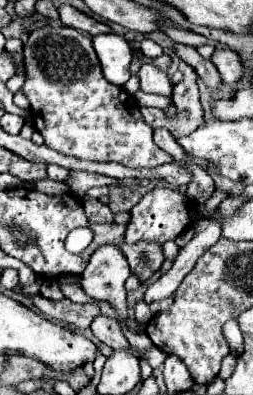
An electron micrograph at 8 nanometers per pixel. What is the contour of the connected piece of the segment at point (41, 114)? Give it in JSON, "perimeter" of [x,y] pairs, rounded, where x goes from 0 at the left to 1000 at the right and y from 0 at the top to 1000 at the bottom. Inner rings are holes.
{"perimeter":[[[174,63],[158,73],[134,73],[95,109],[95,175],[103,175],[103,210],[95,210],[87,230],[103,235],[103,246],[119,256],[126,316],[142,322],[142,332],[166,337],[166,347],[198,377],[237,382],[253,392],[285,392],[300,403],[458,408],[458,413],[482,413],[482,418],[530,423],[530,428],[696,413],[711,423],[735,423],[735,433],[759,438],[759,453],[743,463],[743,489],[775,519],[798,519],[838,499],[838,489],[846,489],[838,448],[783,418],[743,413],[743,408],[696,408],[680,392],[640,382],[601,357],[601,322],[569,311],[538,251],[482,220],[411,205],[395,154],[364,119],[364,99],[340,84],[285,73],[285,68],[253,68],[253,63]]]}

